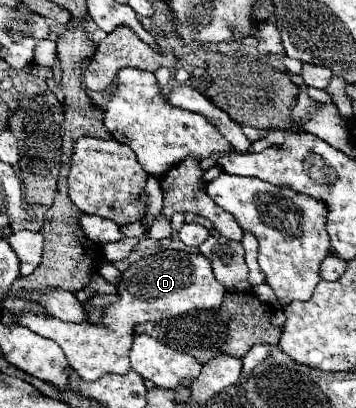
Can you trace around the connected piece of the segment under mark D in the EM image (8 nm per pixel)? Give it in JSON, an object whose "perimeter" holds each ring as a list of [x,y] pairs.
{"perimeter":[[[163,250],[145,256],[131,264],[117,286],[119,302],[103,310],[103,324],[73,324],[53,316],[39,316],[33,312],[21,312],[19,324],[29,330],[55,340],[65,352],[71,368],[85,380],[95,382],[103,374],[127,374],[131,370],[129,350],[133,344],[133,326],[139,322],[161,320],[165,316],[185,314],[189,310],[211,310],[223,300],[225,288],[215,280],[211,264],[201,254]]]}

